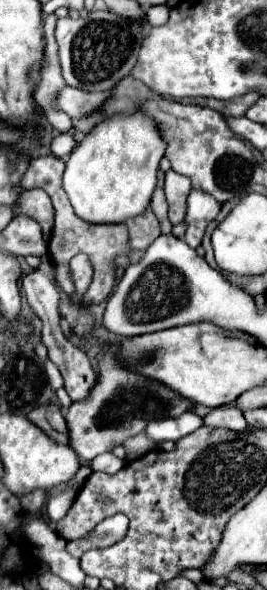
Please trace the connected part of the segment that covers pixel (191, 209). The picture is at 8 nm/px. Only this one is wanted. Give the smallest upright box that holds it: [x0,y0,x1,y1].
[185,190,221,249]

